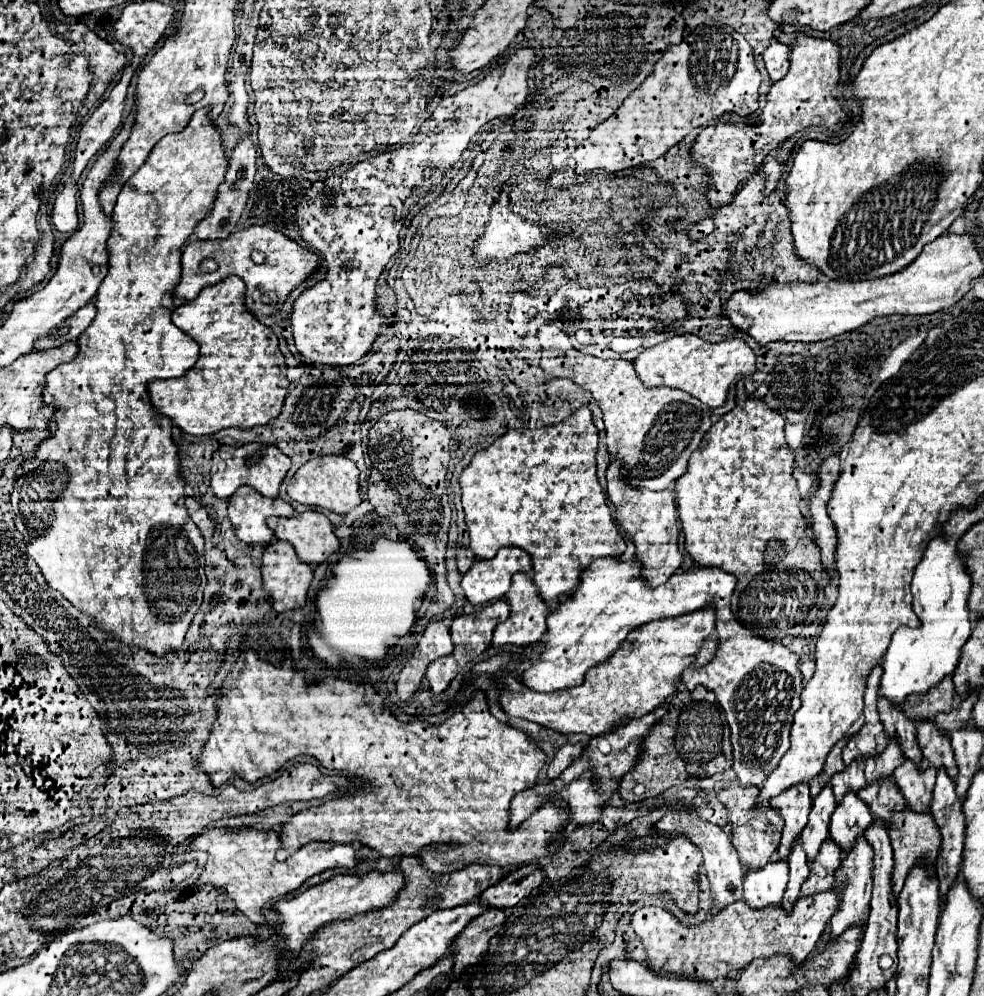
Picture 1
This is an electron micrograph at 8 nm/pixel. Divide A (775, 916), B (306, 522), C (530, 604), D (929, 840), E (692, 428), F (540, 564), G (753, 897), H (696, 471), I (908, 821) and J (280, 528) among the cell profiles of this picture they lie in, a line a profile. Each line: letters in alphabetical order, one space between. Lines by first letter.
A
B J
C
D I
E
F
G
H

